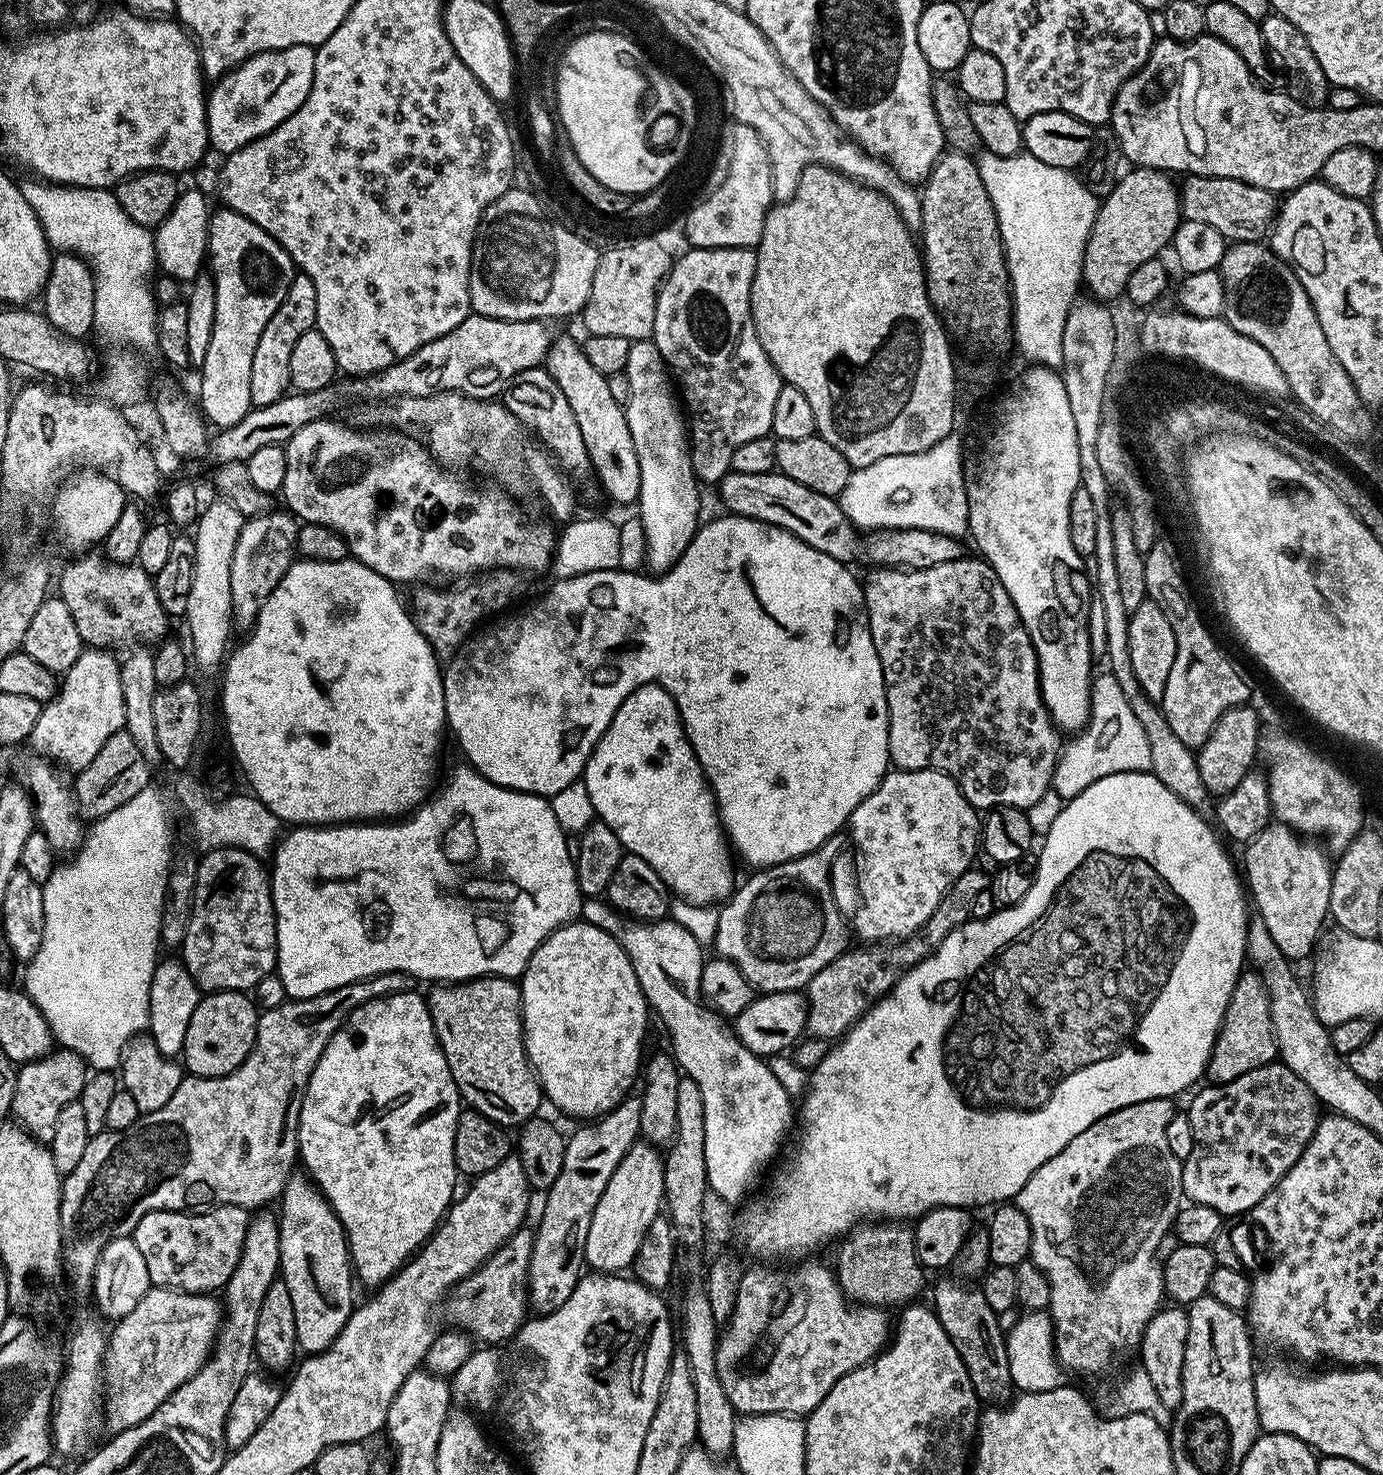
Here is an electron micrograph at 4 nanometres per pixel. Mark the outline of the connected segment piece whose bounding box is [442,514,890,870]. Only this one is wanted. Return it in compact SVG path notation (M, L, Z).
M723 514L717 520L712 520L701 523L696 529L696 537L688 543L684 553L678 558L678 562L673 568L669 568L667 572L660 575L652 574L629 574L623 570L611 568L610 570L602 570L601 572L591 572L590 574L582 574L575 576L569 580L557 579L556 585L545 594L541 600L536 600L532 604L532 608L528 608L520 616L520 621L504 620L496 629L491 632L488 626L481 627L467 641L466 651L464 656L464 669L460 672L459 659L452 658L447 661L446 667L443 669L444 677L444 719L447 727L456 736L460 736L460 748L464 751L464 756L469 765L475 768L480 775L485 776L490 782L494 782L503 788L513 788L516 792L529 792L535 796L550 798L554 794L558 794L561 785L554 782L553 784L532 784L532 776L568 776L564 778L576 778L584 773L586 762L590 758L590 754L594 750L594 746L600 740L606 729L610 726L610 722L614 718L614 714L618 710L618 706L627 696L636 688L640 688L644 684L658 684L665 688L666 691L674 698L674 702L678 706L678 714L680 720L684 723L684 733L688 736L690 746L694 750L694 754L698 758L698 762L704 771L704 777L708 780L708 785L716 798L716 808L720 812L720 823L724 829L725 837L734 849L735 855L740 856L749 864L749 869L759 870L769 868L770 866L778 866L782 862L790 862L799 856L805 856L811 852L816 852L823 844L827 842L831 836L837 835L841 829L847 825L848 820L854 814L854 810L858 805L871 794L880 781L884 779L890 768L888 759L888 703L886 702L886 690L884 689L884 675L882 674L882 662L878 658L878 650L874 650L874 642L870 638L870 626L868 625L868 611L864 609L864 586L851 571L849 565L842 563L840 560L830 558L830 554L822 554L822 550L814 550L814 546L806 546L806 542L802 542L794 534L790 534L786 530L782 530L778 526L770 526L766 522L758 522L754 518L746 518L745 516L734 516L731 514Z

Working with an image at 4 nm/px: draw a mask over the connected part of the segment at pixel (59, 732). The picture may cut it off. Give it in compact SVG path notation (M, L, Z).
M85 647L78 662L74 662L74 666L70 666L70 670L63 673L55 696L41 707L38 722L34 722L34 730L27 738L27 743L32 744L31 751L35 755L75 774L90 766L90 762L94 762L98 750L102 750L110 734L124 728L122 683L119 681L121 661L117 658L115 660L112 655L111 651L103 648Z

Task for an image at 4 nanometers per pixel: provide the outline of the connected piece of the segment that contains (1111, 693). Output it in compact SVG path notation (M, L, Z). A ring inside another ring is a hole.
M1110 674L1097 675L1093 679L1092 709L1088 722L1073 740L1076 741L1069 748L1067 745L1063 749L1052 775L1052 788L1063 798L1077 796L1086 790L1086 786L1098 782L1098 778L1123 772L1146 772L1152 767L1146 730L1142 730L1142 722L1134 718L1134 710L1130 710L1130 702L1122 694L1118 678Z

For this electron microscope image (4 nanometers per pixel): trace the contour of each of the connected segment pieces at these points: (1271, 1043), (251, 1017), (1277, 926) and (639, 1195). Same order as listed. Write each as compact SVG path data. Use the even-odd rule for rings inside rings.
M1245 970L1234 986L1234 994L1230 994L1230 1002L1226 1006L1226 1014L1208 1063L1207 1079L1212 1084L1234 1082L1234 1078L1242 1078L1242 1074L1250 1074L1250 1070L1258 1070L1258 1066L1273 1063L1277 1056L1268 991L1259 972Z
M225 990L201 995L191 1015L182 1053L182 1064L194 1076L225 1076L250 1054L256 1041L258 1007L244 990Z
M1269 822L1243 849L1242 876L1255 915L1266 922L1270 938L1274 938L1278 950L1292 962L1311 954L1320 927L1329 919L1334 864L1331 859L1328 861L1329 853L1323 847L1320 849L1311 842L1316 843L1286 824Z
M637 1142L626 1150L618 1170L606 1182L606 1190L598 1198L598 1206L590 1222L590 1234L586 1234L584 1263L589 1269L604 1274L616 1274L627 1269L642 1246L650 1222L661 1215L664 1199L664 1161L661 1153L647 1142Z

